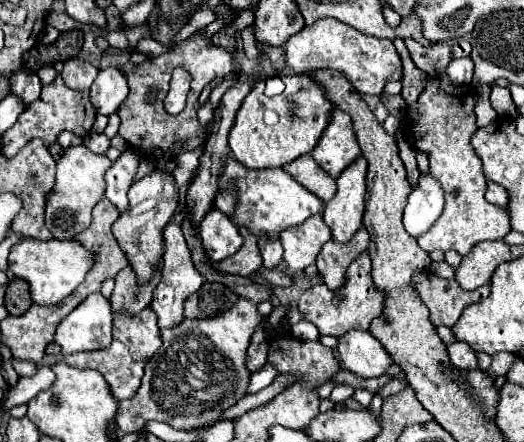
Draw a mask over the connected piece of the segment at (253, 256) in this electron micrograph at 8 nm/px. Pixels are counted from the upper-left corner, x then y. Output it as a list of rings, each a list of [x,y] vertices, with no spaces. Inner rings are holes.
[[[245,231],[245,241],[235,255],[231,255],[219,263],[211,263],[211,267],[215,271],[243,275],[243,277],[257,273],[257,269],[261,265],[263,265],[263,259],[261,259],[259,249],[257,249],[257,239],[251,239],[251,231]]]

